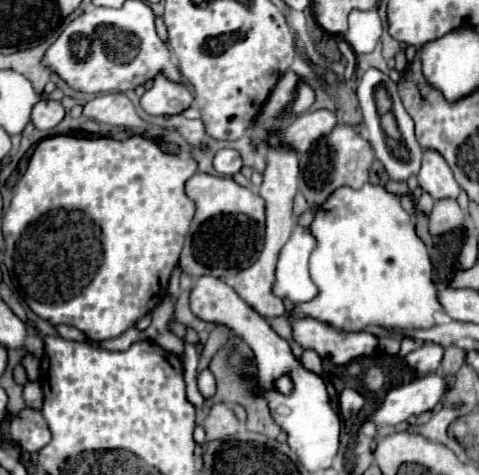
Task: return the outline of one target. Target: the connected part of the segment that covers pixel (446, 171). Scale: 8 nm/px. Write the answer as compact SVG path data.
M427 149L423 153L423 165L421 171L417 175L419 187L423 191L427 191L433 199L457 199L461 187L453 177L451 167L447 165L447 161L433 149Z

